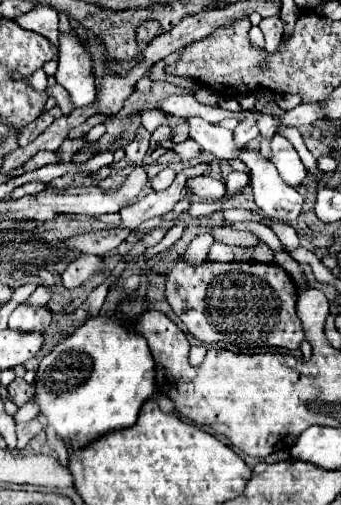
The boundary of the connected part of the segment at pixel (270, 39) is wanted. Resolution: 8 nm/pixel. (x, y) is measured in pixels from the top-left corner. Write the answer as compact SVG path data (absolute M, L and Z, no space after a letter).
M267 17L259 23L259 29L263 31L265 51L273 53L279 47L279 41L283 37L283 23L279 17Z

